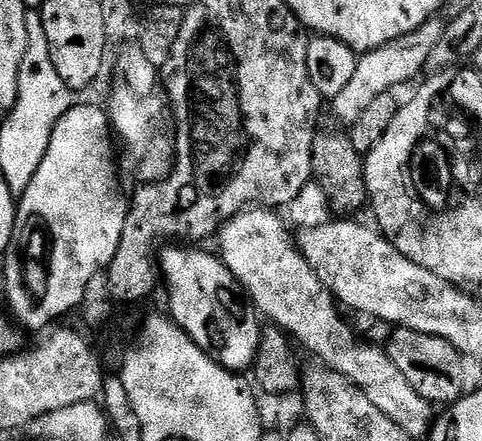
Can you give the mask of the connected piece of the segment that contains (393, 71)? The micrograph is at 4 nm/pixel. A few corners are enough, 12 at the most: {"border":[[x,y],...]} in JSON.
{"border":[[444,20],[360,54],[355,76],[331,99],[352,127],[379,95],[426,72]]}

